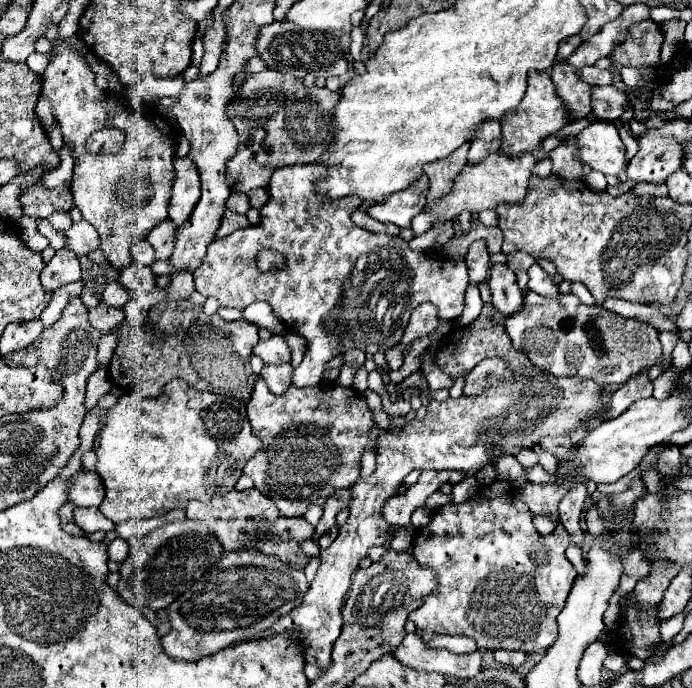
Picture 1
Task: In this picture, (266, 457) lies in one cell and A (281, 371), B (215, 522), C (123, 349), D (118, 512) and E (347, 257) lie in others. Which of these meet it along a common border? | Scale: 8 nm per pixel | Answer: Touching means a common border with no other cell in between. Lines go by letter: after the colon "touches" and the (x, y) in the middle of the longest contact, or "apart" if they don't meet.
A: touches (270, 390)
B: touches (275, 504)
C: touches (253, 387)
D: touches (254, 435)
E: touches (306, 386)

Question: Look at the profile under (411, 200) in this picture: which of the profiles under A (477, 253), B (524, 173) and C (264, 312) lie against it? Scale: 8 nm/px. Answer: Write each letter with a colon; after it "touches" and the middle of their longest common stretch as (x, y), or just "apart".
A: apart
B: touches (414, 217)
C: apart

